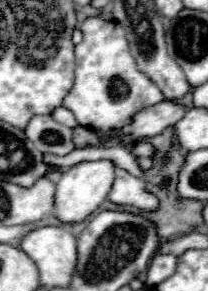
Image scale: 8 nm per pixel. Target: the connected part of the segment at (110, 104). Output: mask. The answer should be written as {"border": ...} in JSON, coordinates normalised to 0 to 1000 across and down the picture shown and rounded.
{"border":[[[428,58],[389,86],[389,107],[399,141],[361,162],[361,292],[313,333],[303,361],[351,381],[380,430],[466,443],[495,471],[514,471],[620,430],[649,388],[774,354],[793,333],[764,299],[659,237],[649,203],[620,182],[601,100],[582,100],[563,72]]]}

